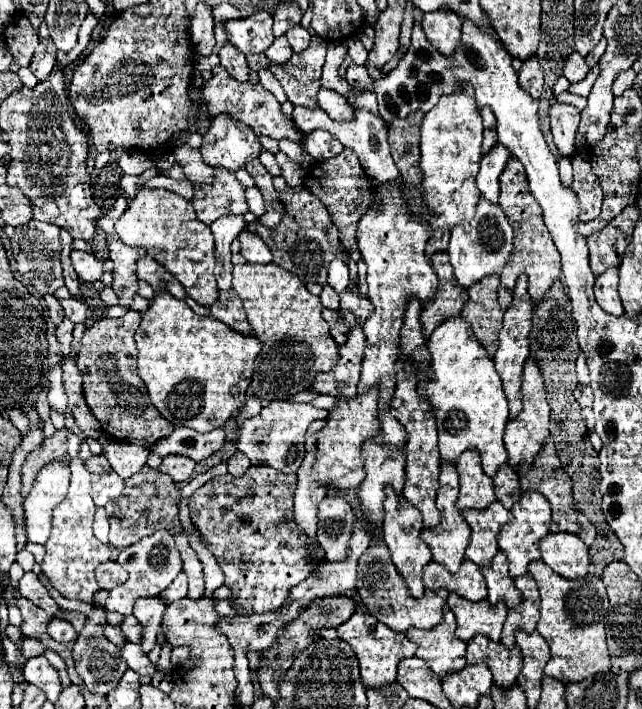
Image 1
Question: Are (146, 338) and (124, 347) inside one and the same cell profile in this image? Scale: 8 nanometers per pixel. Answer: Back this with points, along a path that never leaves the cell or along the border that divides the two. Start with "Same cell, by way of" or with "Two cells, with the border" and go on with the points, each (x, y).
Two cells, with the border (142, 315), (140, 326), (135, 332), (135, 342), (138, 350), (138, 373), (140, 379), (147, 387), (147, 392), (153, 406), (157, 408), (163, 418)

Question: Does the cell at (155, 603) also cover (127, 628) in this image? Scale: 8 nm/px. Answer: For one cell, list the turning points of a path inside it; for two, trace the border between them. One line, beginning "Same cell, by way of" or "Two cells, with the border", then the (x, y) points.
Two cells, with the border (132, 613), (133, 616), (135, 616), (135, 618), (139, 620), (141, 626), (143, 627), (143, 637), (142, 642), (140, 644)

